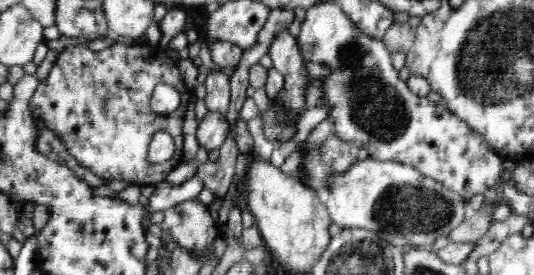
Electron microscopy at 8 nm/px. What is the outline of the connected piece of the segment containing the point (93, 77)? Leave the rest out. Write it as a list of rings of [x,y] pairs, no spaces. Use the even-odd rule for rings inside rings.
[[[118,41],[98,53],[91,51],[84,44],[66,48],[55,58],[49,76],[38,84],[34,92],[30,101],[33,118],[42,117],[49,129],[60,134],[61,141],[65,142],[76,161],[105,181],[130,181],[137,186],[144,181],[157,185],[164,182],[167,174],[182,162],[182,142],[184,141],[182,123],[192,98],[192,90],[184,84],[177,61],[172,60],[160,46],[148,46],[145,43],[134,43],[128,46]],[[159,83],[174,86],[181,95],[181,105],[168,116],[158,116],[150,110],[153,89]],[[160,129],[168,131],[174,139],[175,152],[167,161],[150,164],[148,145],[152,135]]]

